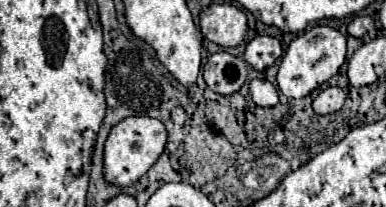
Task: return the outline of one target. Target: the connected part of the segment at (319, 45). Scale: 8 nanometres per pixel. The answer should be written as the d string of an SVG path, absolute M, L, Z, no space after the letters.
M313 26L311 30L303 32L289 44L277 72L277 86L287 98L303 98L317 90L319 86L323 86L331 76L335 76L343 62L345 62L345 36L329 26Z

